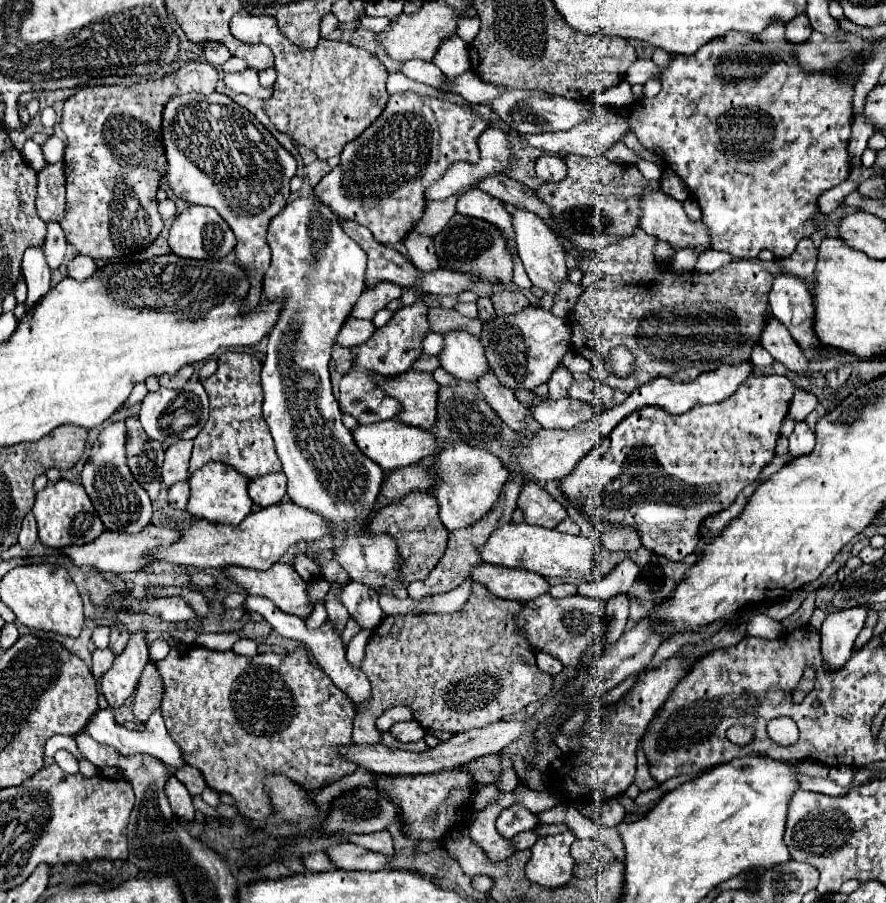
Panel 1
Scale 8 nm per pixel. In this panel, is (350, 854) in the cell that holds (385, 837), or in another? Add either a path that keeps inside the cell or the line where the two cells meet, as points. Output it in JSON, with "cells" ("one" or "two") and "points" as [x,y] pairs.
{"cells":"two","points":[[345,841],[349,841],[350,843],[362,846],[363,848],[372,850],[373,852],[380,852],[385,854],[386,856],[393,856]]}

